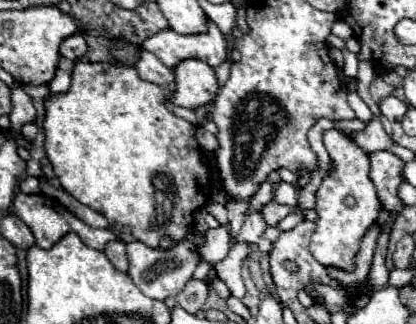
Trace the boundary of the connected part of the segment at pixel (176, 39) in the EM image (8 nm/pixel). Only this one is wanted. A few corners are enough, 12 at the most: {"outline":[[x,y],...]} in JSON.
{"outline":[[215,23],[205,35],[161,31],[143,43],[169,69],[185,59],[217,67],[227,41]]}

